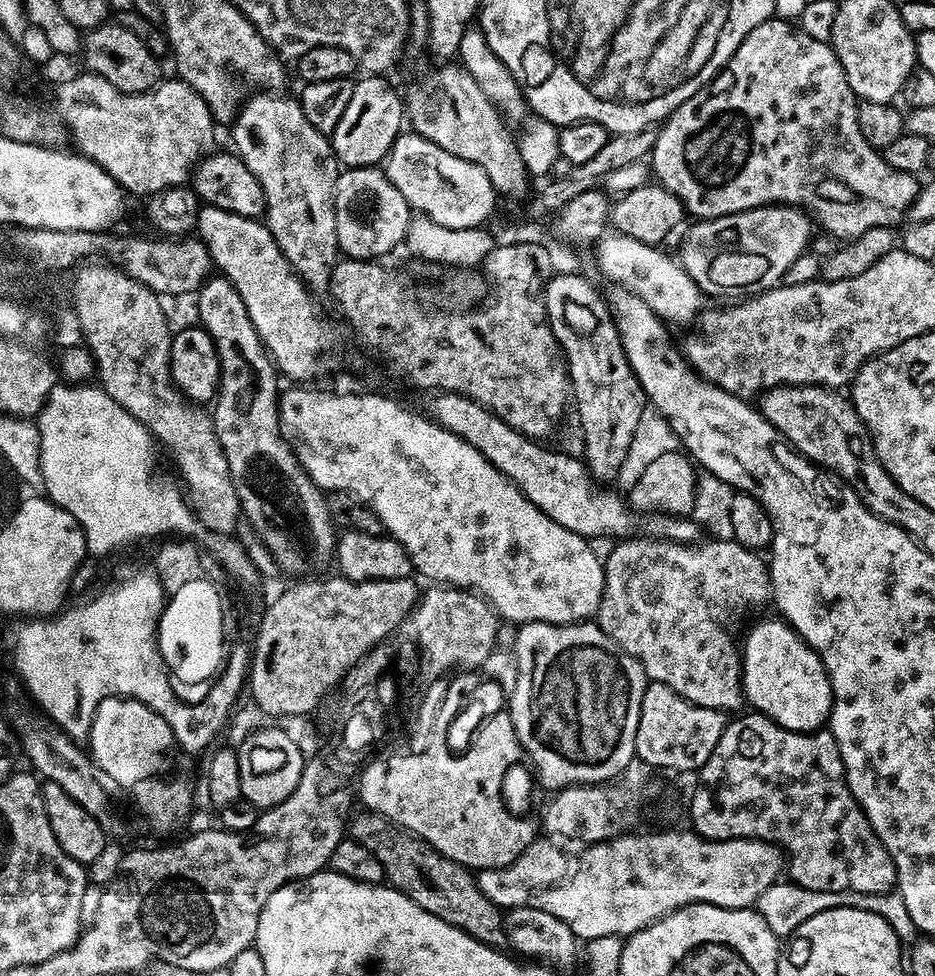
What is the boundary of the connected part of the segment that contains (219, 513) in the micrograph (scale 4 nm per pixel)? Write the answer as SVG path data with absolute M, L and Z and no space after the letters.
M107 262L81 263L72 274L72 304L76 307L76 324L84 335L82 344L93 358L94 376L99 387L103 388L106 394L110 394L110 398L114 398L114 402L118 402L118 406L125 408L133 418L142 421L149 433L172 451L172 456L180 467L180 476L184 479L183 491L186 493L187 503L202 522L202 526L206 526L211 532L231 537L237 520L239 522L242 516L240 499L234 490L230 466L218 442L211 415L207 411L203 412L199 403L190 402L187 396L183 396L172 381L174 332L173 329L168 329L168 320L164 317L163 306L160 305L163 304L161 297L150 291L142 282L127 276L122 269Z

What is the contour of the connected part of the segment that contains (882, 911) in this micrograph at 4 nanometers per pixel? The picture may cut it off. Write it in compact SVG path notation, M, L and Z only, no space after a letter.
M777 882L766 890L762 890L754 907L757 912L762 914L762 918L766 918L766 926L770 926L770 930L774 930L774 934L778 938L792 936L794 930L798 930L798 926L802 926L802 922L814 918L814 914L822 914L826 910L835 908L857 908L858 910L870 910L882 918L886 918L890 930L894 930L894 934L898 934L901 945L911 946L918 939L914 918L910 918L910 910L906 910L906 902L902 902L899 891L896 890L878 894L831 892L830 890L806 890L791 882Z

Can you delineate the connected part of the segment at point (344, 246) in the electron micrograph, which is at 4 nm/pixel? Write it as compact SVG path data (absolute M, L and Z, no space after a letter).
M379 167L344 168L336 178L336 237L340 243L339 251L345 257L354 260L379 261L380 256L392 252L396 247L405 243L410 223L410 207L406 198L388 181L387 174Z

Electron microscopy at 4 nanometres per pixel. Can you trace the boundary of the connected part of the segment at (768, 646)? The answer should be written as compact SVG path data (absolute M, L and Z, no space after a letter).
M783 619L760 620L742 640L742 687L747 700L761 716L769 716L791 732L815 732L829 723L832 715L832 682L818 653Z

